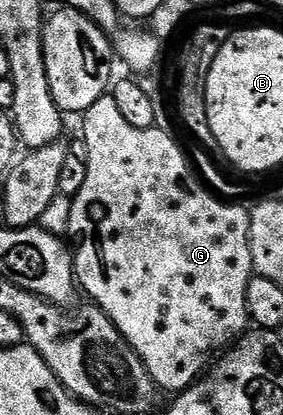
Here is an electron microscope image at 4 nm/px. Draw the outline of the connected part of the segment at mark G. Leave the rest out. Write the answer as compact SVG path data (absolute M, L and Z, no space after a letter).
M105 93L83 115L85 123L81 126L80 137L87 144L87 180L83 180L83 188L71 202L71 214L68 233L74 234L81 243L75 246L75 277L78 287L90 294L92 301L109 317L118 332L129 342L131 348L141 358L147 372L153 377L154 384L162 391L180 392L188 390L208 371L215 356L250 329L251 319L247 308L247 284L255 276L251 244L249 243L250 211L244 210L241 204L230 204L222 200L205 185L200 177L193 175L181 146L162 128L131 128L127 119L119 113L112 93Z

